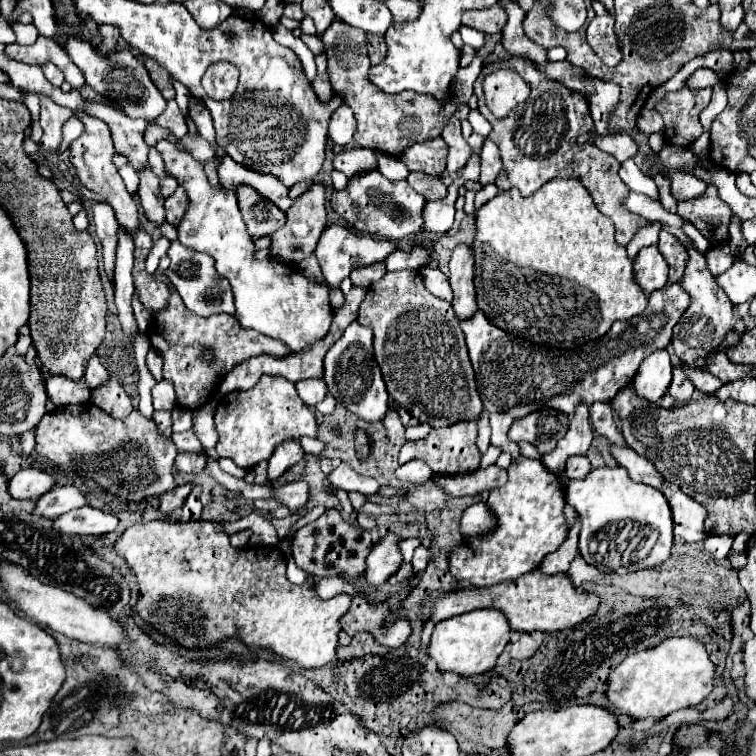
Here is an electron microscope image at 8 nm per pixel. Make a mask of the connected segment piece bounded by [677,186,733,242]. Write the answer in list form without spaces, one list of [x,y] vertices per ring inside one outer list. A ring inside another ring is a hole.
[[[707,186],[705,194],[697,198],[681,200],[677,206],[677,214],[681,214],[693,224],[697,222],[697,228],[703,228],[709,238],[719,242],[727,238],[727,226],[733,218],[731,208],[719,198],[715,186]]]

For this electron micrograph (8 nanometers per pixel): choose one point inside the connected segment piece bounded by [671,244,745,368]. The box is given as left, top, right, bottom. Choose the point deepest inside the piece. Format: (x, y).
(709, 317)

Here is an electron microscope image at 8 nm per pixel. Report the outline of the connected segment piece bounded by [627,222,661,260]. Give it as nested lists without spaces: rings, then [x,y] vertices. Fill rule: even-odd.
[[[651,222],[649,226],[639,228],[639,230],[635,232],[635,236],[631,238],[631,242],[627,244],[627,254],[629,254],[629,258],[633,260],[641,248],[655,244],[655,242],[659,240],[659,238],[657,238],[657,236],[659,236],[659,230],[661,230],[661,224],[659,224],[659,222]]]

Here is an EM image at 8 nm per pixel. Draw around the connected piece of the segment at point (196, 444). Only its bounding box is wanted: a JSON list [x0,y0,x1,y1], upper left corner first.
[173,430,205,454]

